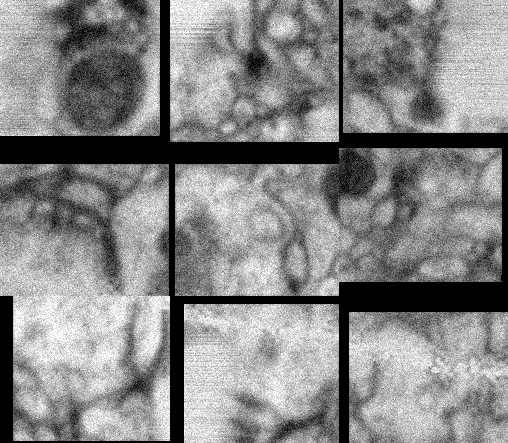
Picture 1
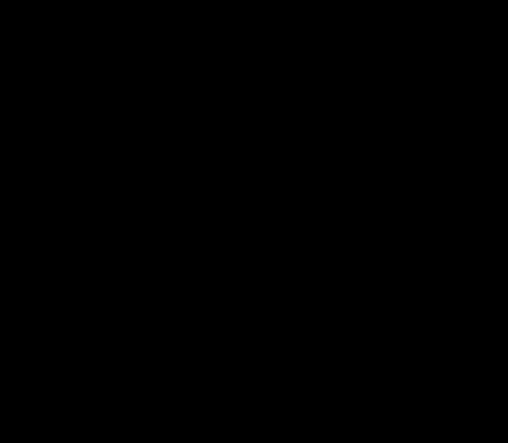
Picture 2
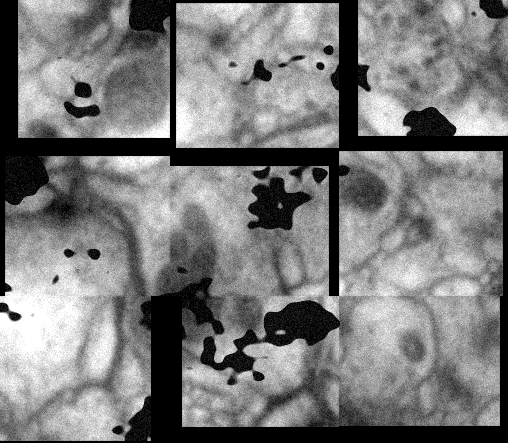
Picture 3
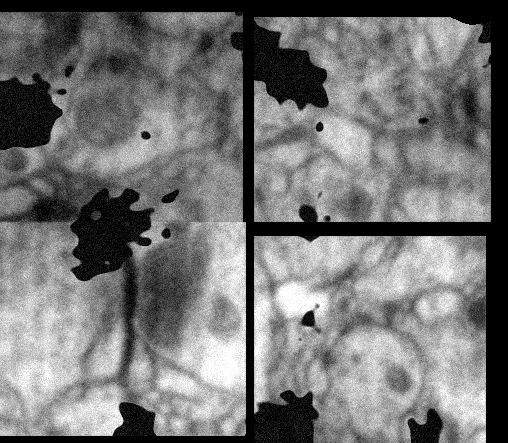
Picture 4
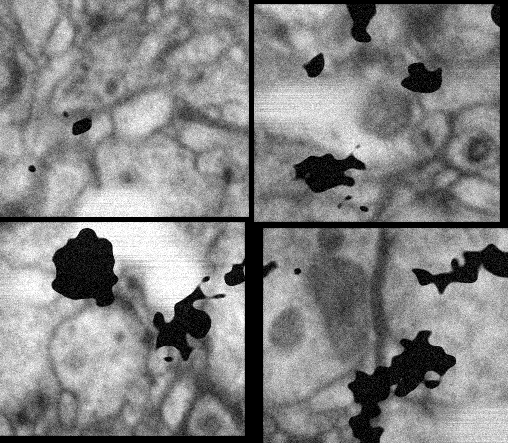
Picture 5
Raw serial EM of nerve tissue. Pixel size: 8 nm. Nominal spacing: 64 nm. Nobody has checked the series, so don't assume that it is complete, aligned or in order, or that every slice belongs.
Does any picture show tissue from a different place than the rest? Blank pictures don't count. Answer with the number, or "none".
none

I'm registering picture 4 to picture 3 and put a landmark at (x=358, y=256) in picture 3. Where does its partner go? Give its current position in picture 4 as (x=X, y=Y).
(x=340, y=267)

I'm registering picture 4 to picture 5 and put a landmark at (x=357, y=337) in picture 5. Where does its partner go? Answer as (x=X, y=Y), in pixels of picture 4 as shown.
(x=150, y=323)

